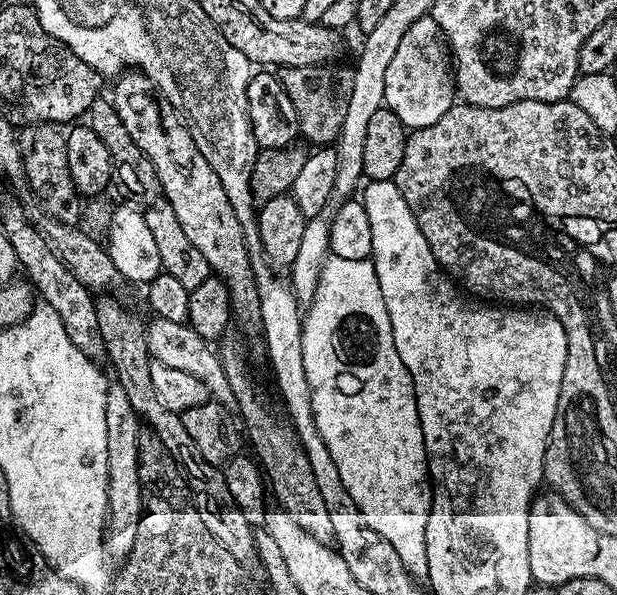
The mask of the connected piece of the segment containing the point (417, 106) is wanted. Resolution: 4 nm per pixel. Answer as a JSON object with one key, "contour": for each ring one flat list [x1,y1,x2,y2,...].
{"contour":[[430,16,414,20,410,32,402,36,390,68,386,68,384,106,402,120,409,131,433,126,457,101,454,62,439,24]]}

